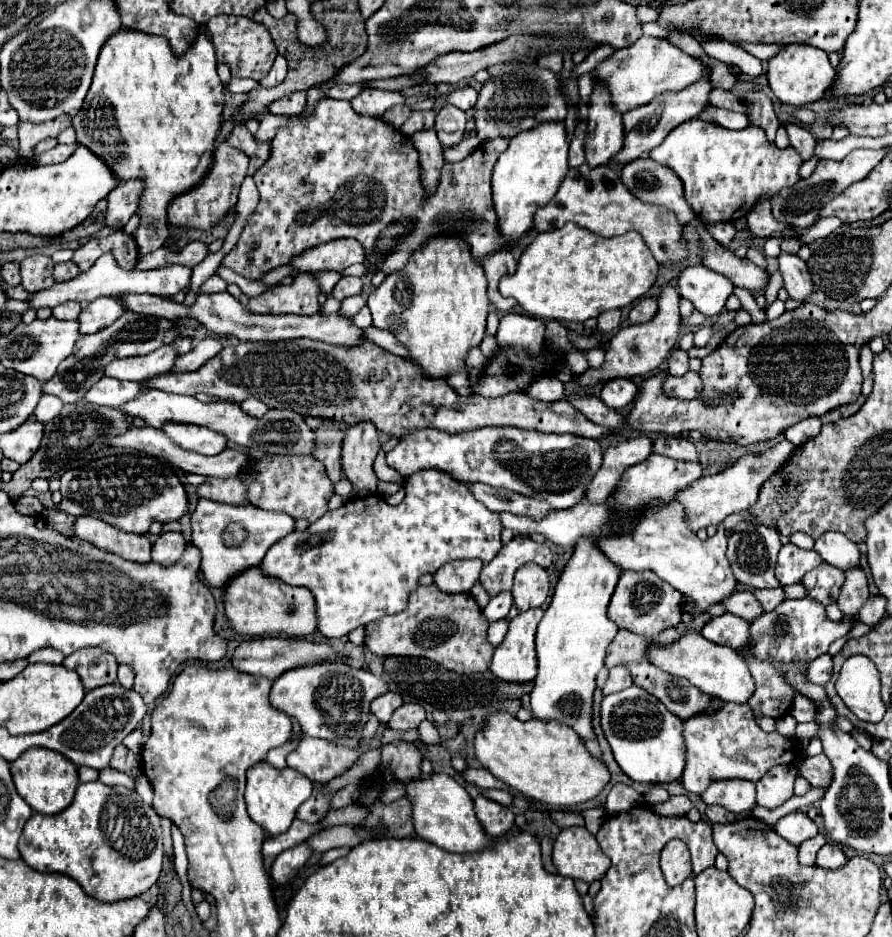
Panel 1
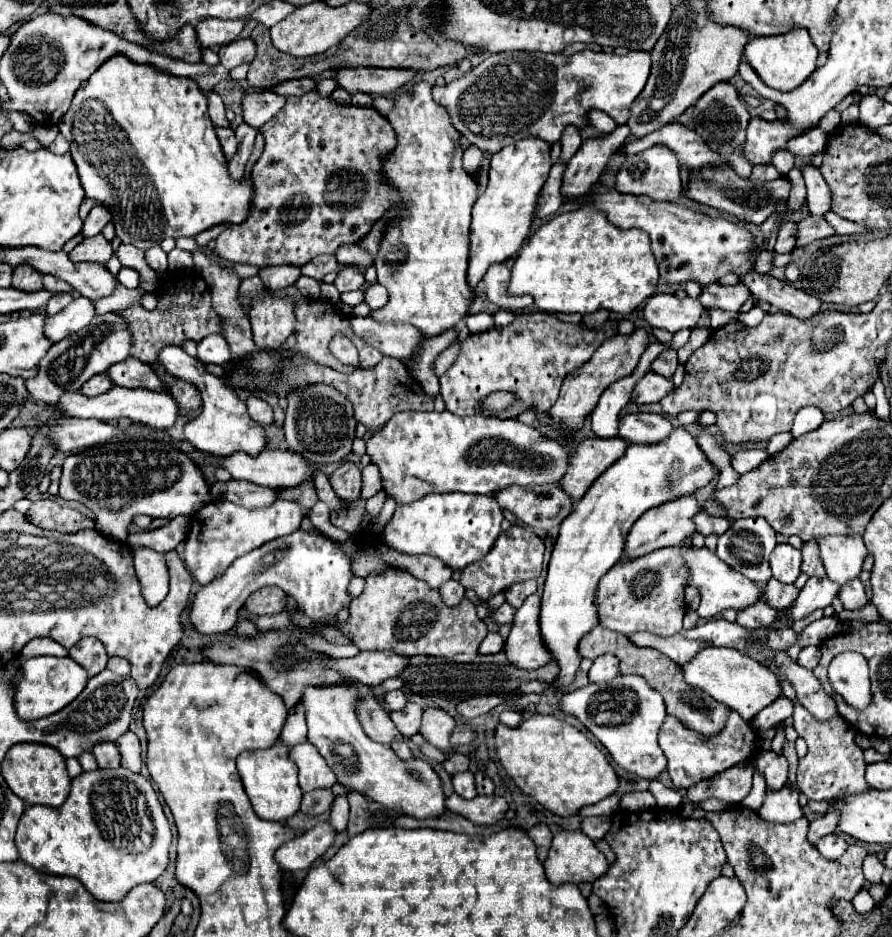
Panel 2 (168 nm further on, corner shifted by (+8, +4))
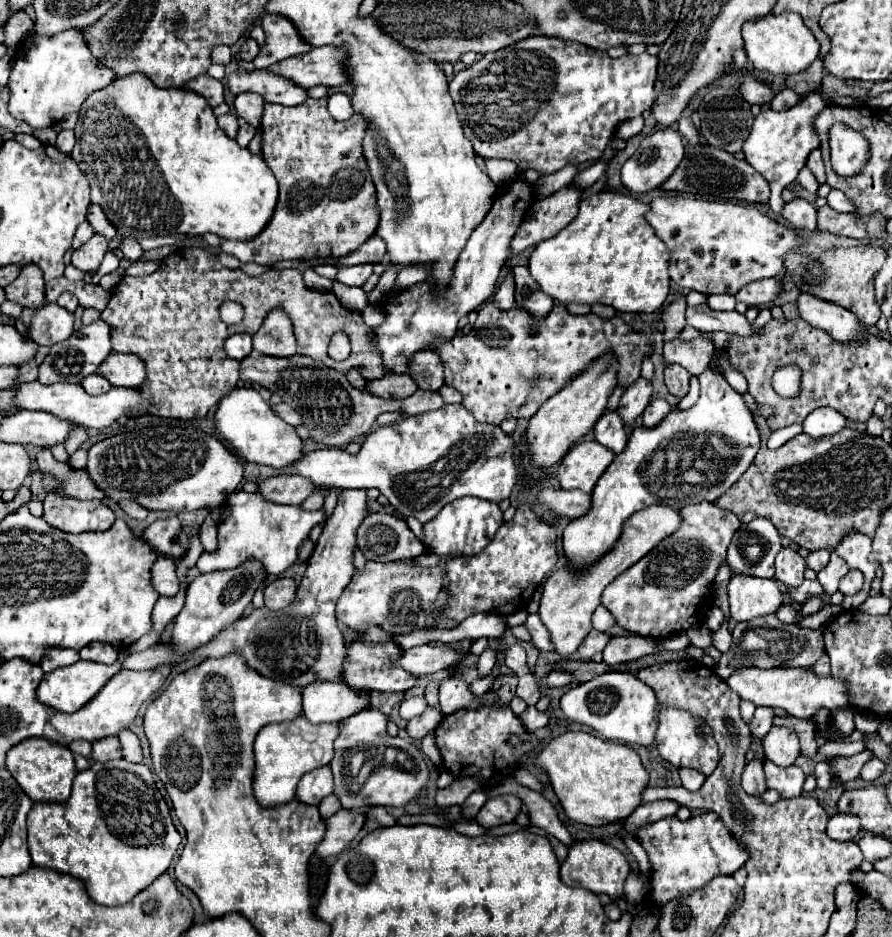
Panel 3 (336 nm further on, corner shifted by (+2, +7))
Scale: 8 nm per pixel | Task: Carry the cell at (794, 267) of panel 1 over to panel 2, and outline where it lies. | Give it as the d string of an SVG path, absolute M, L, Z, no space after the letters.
M788 219L782 223L778 231L778 241L776 241L776 253L790 253L796 247L796 237L798 237L798 223Z

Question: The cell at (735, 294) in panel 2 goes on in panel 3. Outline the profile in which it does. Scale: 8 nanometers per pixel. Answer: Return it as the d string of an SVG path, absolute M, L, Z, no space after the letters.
M766 278L766 280L756 280L754 284L746 284L746 288L740 288L734 298L736 302L746 302L748 306L762 306L762 304L772 304L782 290L782 282L778 278Z

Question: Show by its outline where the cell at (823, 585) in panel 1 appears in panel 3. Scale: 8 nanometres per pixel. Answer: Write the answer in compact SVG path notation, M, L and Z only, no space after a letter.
M814 550L806 556L806 566L812 568L814 572L820 572L822 568L826 568L830 560L830 550Z

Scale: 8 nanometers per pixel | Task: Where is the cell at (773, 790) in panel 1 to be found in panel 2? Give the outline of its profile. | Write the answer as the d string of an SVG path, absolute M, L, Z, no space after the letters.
M760 751L758 759L756 759L756 767L764 773L768 789L778 791L780 787L786 785L786 777L788 777L788 761L786 761L786 757L784 757L782 753Z

